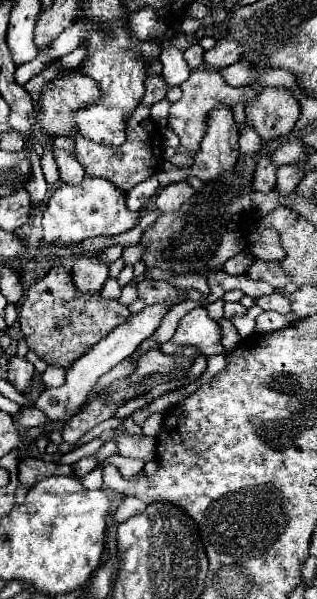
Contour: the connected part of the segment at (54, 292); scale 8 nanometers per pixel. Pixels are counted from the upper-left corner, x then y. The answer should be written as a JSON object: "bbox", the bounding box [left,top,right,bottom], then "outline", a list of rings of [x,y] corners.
{"bbox":[18,267,130,367],"outline":[[[62,267],[50,269],[42,279],[30,285],[24,303],[20,303],[18,315],[28,349],[36,351],[42,361],[60,367],[70,367],[114,327],[130,319],[128,307],[114,299],[102,299],[100,295],[76,295],[70,279],[70,273],[66,273]]]}

